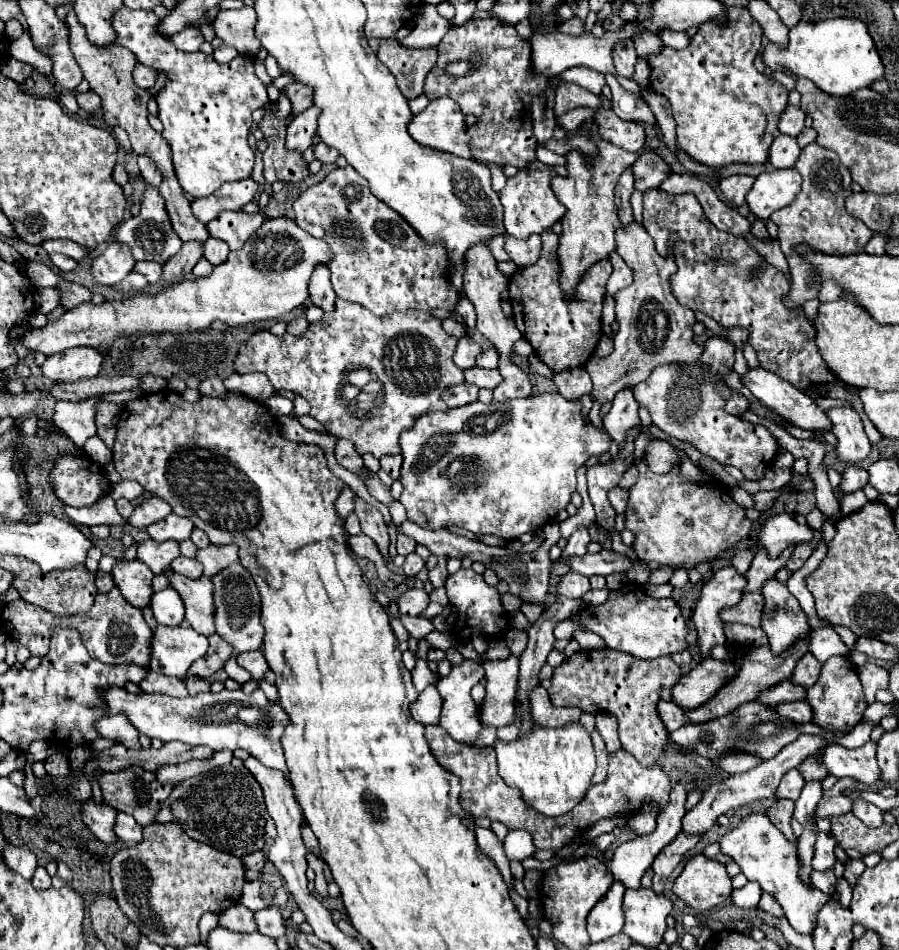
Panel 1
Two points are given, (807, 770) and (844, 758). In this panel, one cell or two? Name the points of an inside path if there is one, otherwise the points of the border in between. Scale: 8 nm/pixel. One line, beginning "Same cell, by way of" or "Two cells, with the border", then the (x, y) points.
Two cells, with the border (822, 751), (821, 756), (819, 756), (819, 760), (823, 763), (823, 766), (826, 766), (828, 768), (829, 774)

